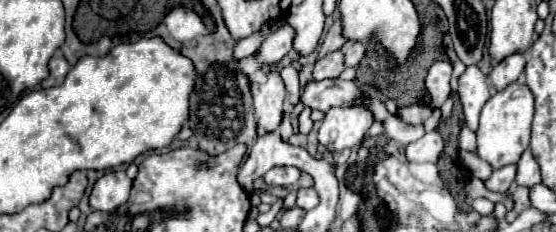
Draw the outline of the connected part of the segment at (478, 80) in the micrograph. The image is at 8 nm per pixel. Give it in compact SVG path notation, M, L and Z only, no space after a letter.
M468 66L466 72L460 76L458 96L464 108L464 122L472 132L476 132L480 110L490 98L486 76L478 70L478 66Z

